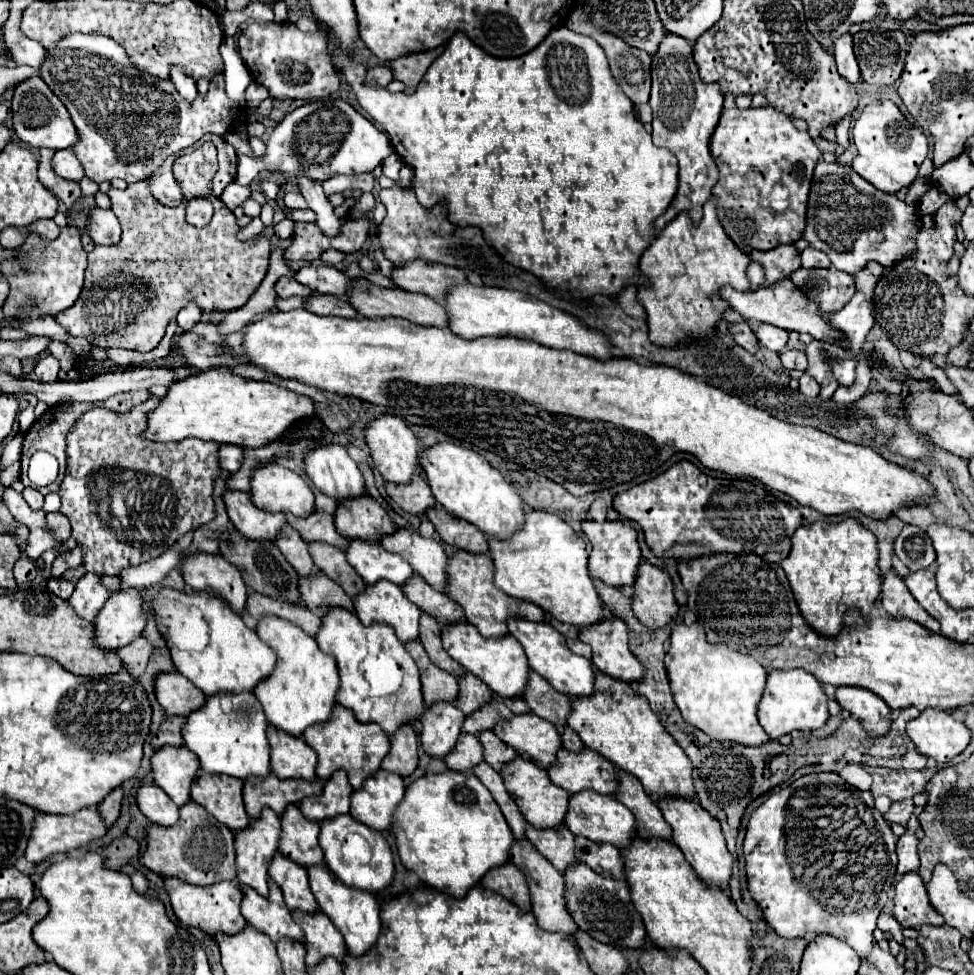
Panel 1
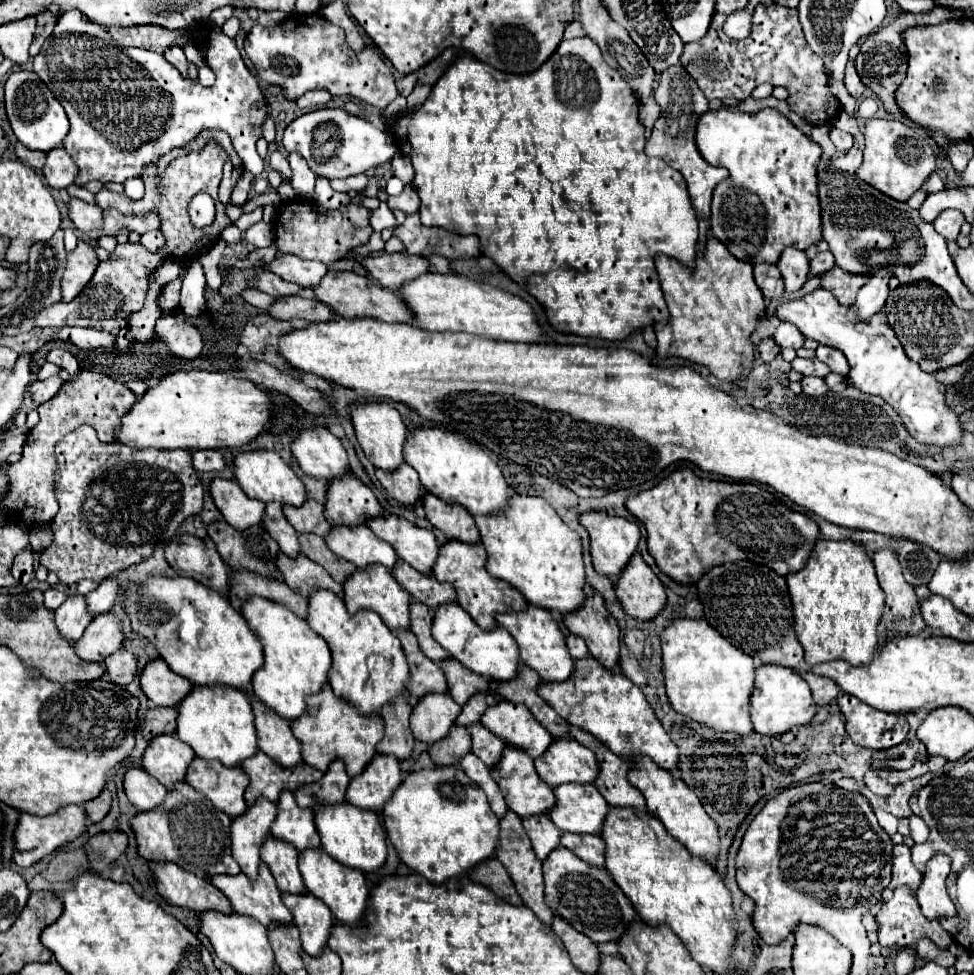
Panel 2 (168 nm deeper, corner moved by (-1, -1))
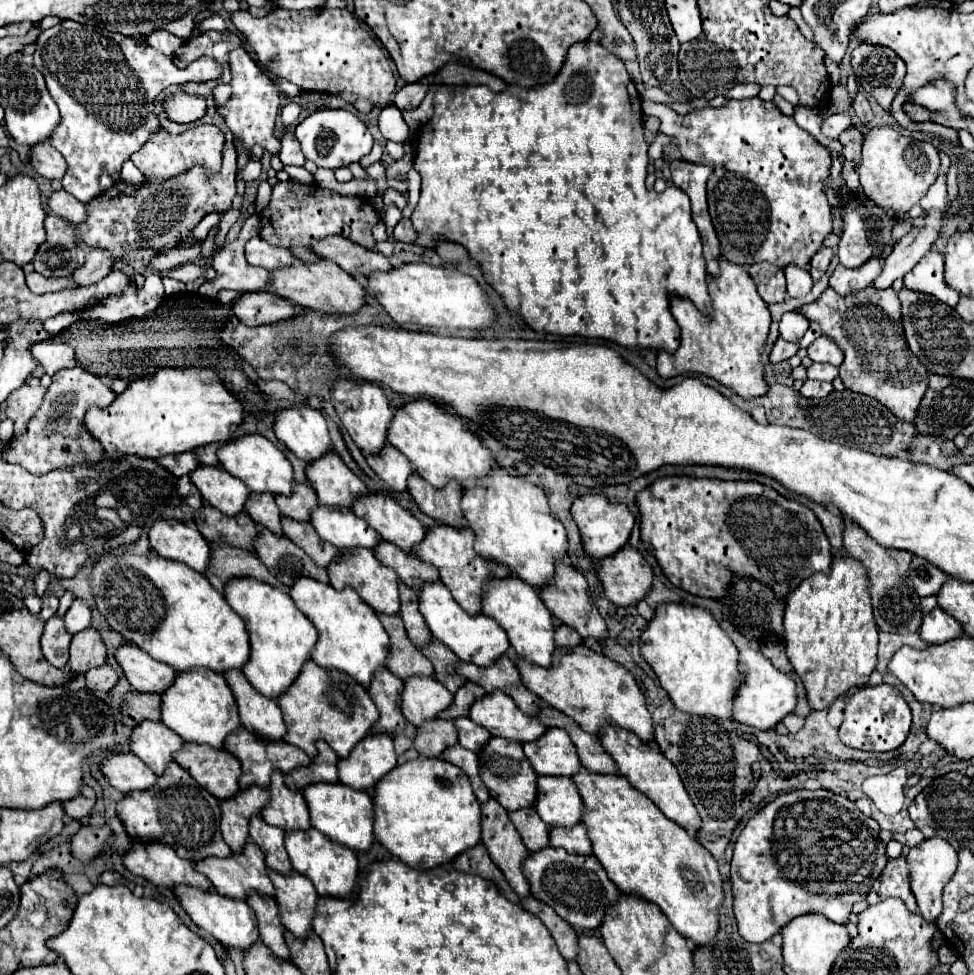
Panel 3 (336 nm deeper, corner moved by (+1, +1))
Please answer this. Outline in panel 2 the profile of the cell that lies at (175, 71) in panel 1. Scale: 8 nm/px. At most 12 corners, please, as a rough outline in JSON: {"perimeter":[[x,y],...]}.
{"perimeter":[[171,47],[165,53],[165,59],[183,75],[189,77],[189,61],[183,49]]}

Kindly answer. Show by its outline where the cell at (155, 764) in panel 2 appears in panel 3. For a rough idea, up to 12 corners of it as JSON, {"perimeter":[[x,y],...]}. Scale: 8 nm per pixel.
{"perimeter":[[141,721],[129,741],[155,775],[179,751],[181,737],[161,721]]}

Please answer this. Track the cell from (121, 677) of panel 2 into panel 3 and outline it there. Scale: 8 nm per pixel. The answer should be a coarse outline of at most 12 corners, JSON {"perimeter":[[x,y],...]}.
{"perimeter":[[111,665],[85,673],[89,693],[107,693],[119,677]]}

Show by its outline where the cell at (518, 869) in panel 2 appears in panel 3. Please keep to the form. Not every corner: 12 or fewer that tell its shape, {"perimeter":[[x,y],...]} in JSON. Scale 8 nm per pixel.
{"perimeter":[[481,803],[481,843],[519,897],[529,855],[507,811]]}

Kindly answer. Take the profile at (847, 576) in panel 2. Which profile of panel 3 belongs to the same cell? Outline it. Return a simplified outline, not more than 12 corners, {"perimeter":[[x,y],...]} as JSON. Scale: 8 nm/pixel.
{"perimeter":[[859,561],[787,597],[785,645],[813,711],[865,687],[877,625]]}

